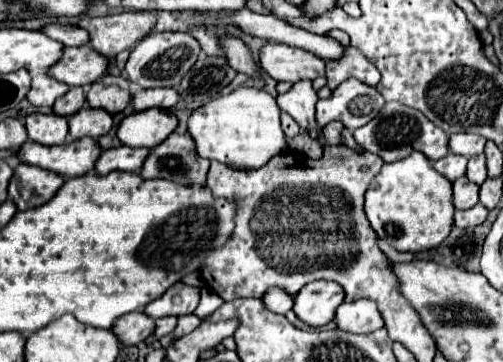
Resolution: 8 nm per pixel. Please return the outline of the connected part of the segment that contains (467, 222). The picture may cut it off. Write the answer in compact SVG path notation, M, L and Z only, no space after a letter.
M477 204L469 210L455 210L455 226L457 228L473 228L483 224L487 218L487 208L483 204Z

